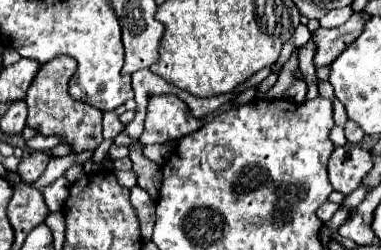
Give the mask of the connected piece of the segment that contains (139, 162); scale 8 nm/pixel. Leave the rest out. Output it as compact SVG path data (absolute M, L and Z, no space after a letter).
M121 132L114 143L130 149L129 158L132 161L132 169L137 175L137 184L152 195L152 199L158 199L162 181L162 171L155 162L143 155L138 140L134 140Z

